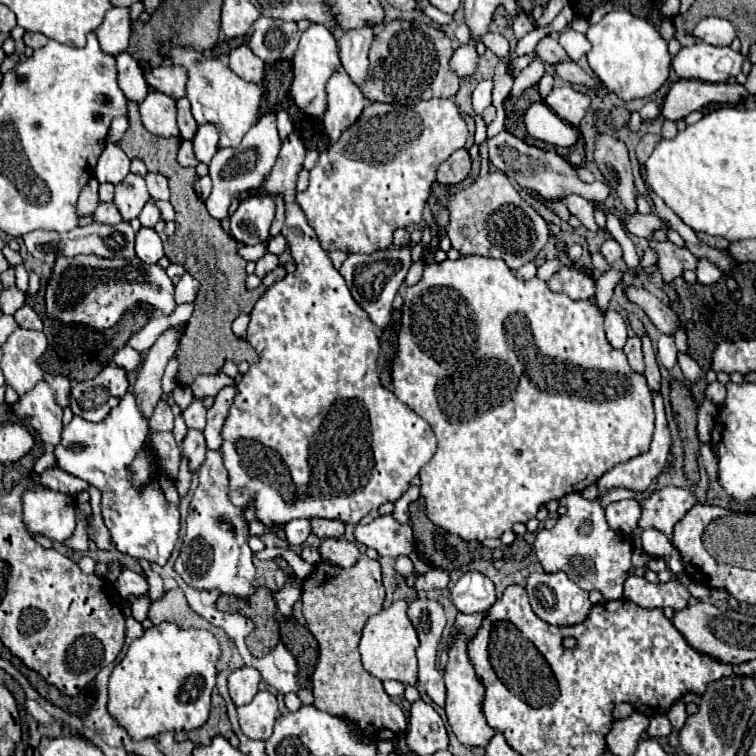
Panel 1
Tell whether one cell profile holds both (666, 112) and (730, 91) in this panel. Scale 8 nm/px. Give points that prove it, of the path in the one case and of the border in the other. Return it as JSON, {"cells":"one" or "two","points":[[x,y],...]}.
{"cells":"one","points":[[686,107]]}

